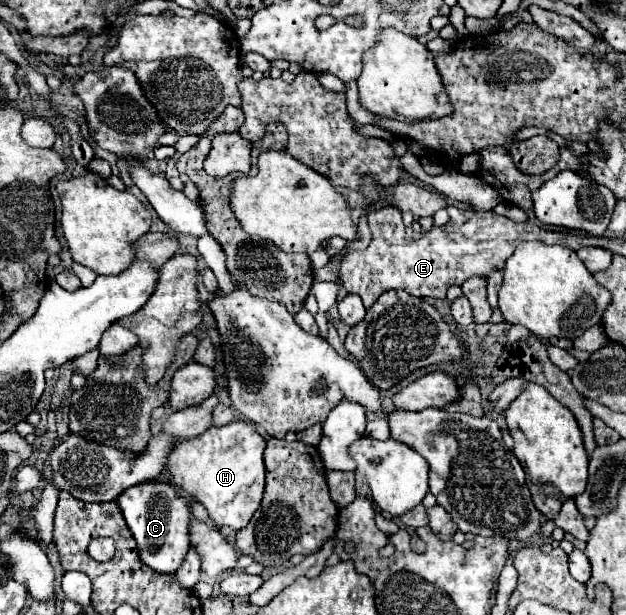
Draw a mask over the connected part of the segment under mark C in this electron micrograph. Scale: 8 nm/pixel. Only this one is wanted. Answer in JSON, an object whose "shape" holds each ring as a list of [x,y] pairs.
{"shape":[[[150,480],[138,486],[132,486],[116,502],[138,544],[140,560],[158,574],[174,574],[178,566],[182,566],[190,550],[188,522],[192,514],[188,510],[188,500],[178,496],[178,492],[172,486]]]}

